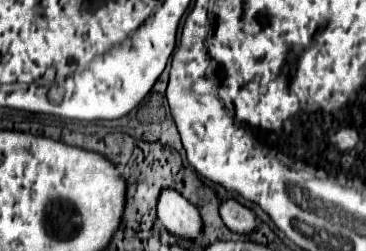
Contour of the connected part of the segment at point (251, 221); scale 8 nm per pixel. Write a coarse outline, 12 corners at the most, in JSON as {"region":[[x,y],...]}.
{"region":[[237,201],[221,203],[223,223],[239,235],[257,229],[255,215]]}

